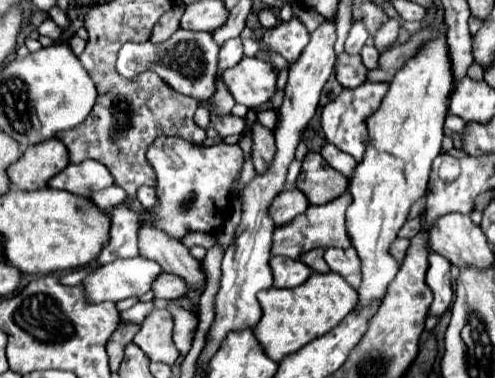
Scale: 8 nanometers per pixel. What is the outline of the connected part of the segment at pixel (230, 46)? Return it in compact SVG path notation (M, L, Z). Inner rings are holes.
M229 39L221 51L219 51L219 69L231 69L235 67L241 59L243 59L243 47L241 47L241 39Z

